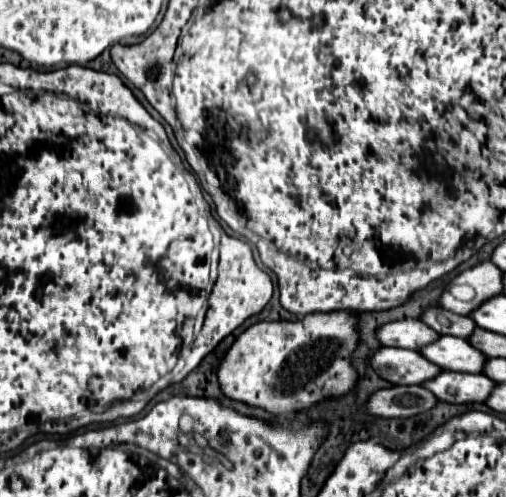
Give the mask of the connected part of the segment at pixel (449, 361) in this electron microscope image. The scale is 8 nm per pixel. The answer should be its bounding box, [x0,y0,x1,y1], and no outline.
[419,335,487,373]

